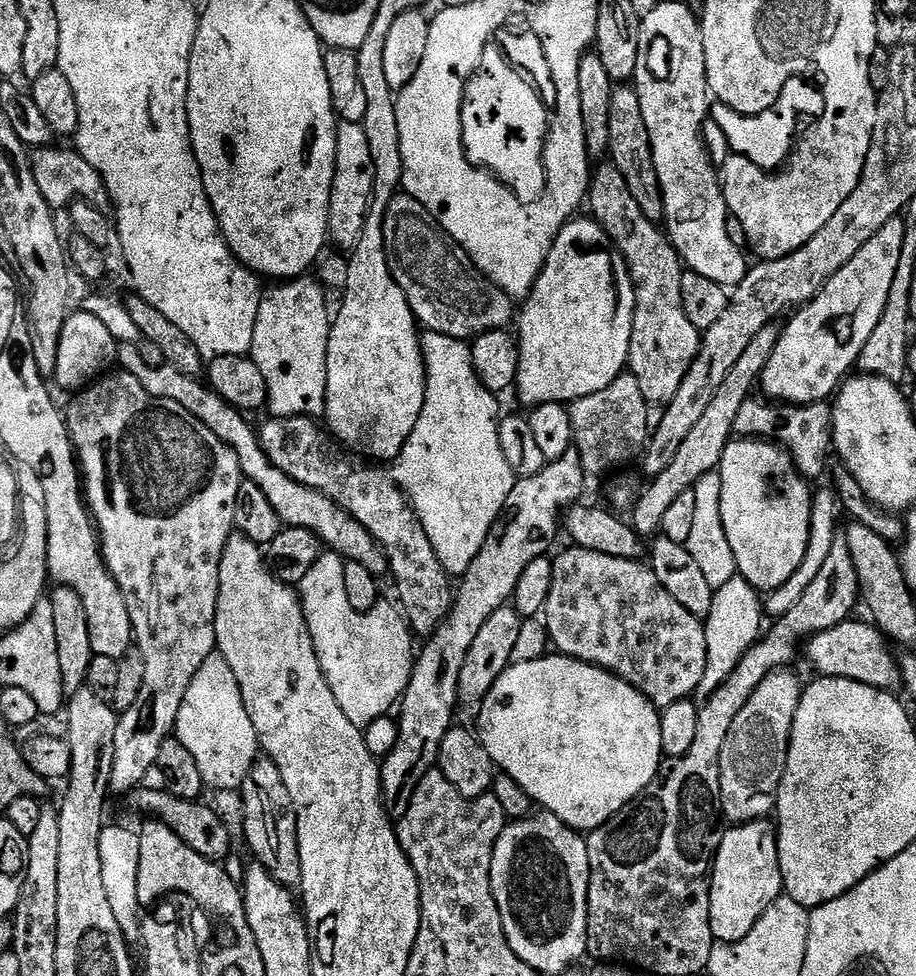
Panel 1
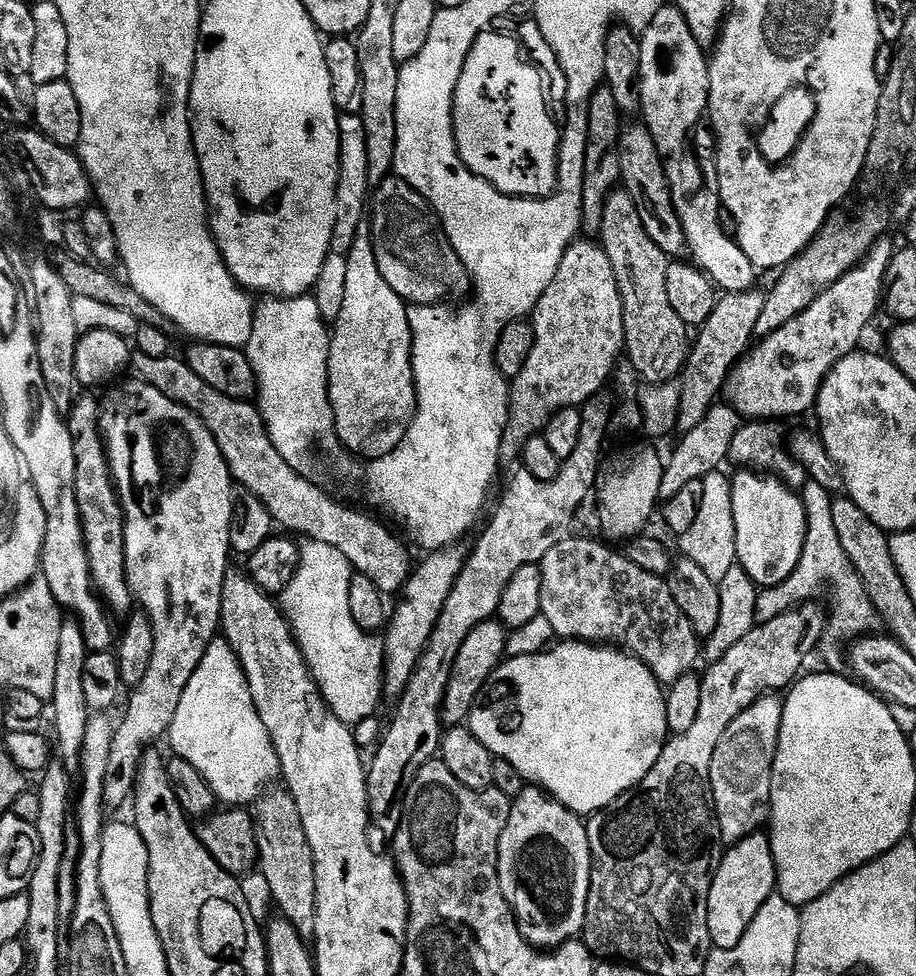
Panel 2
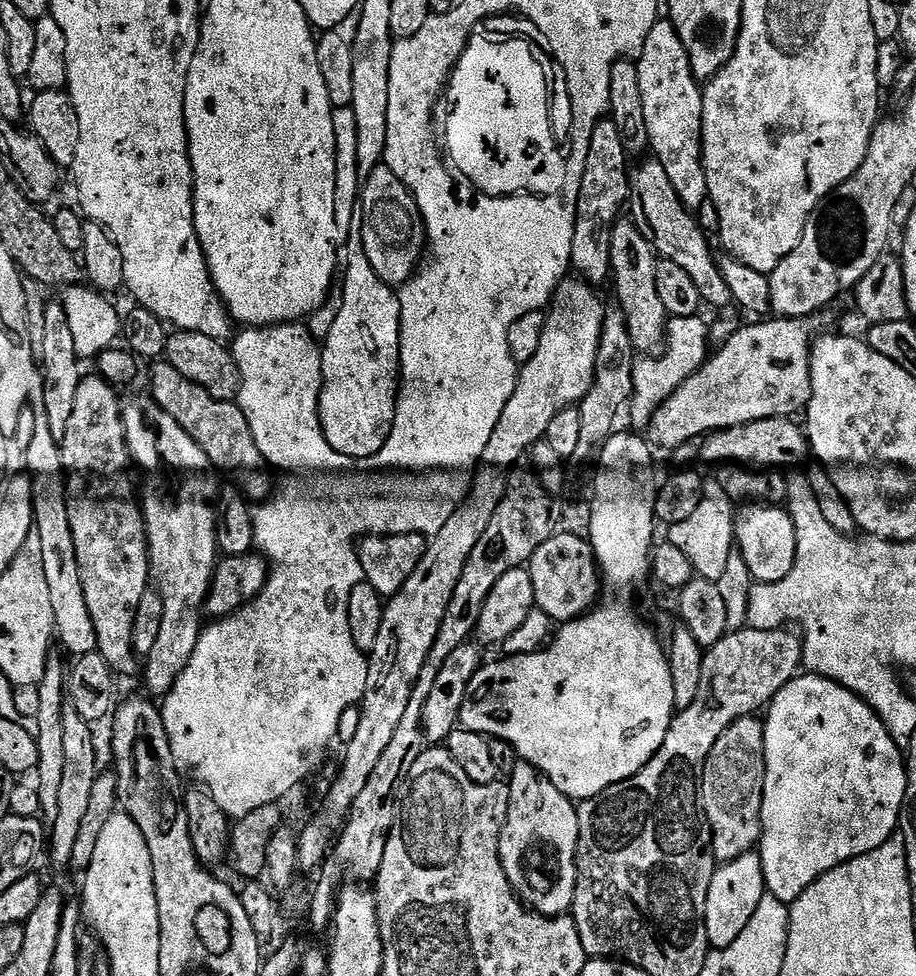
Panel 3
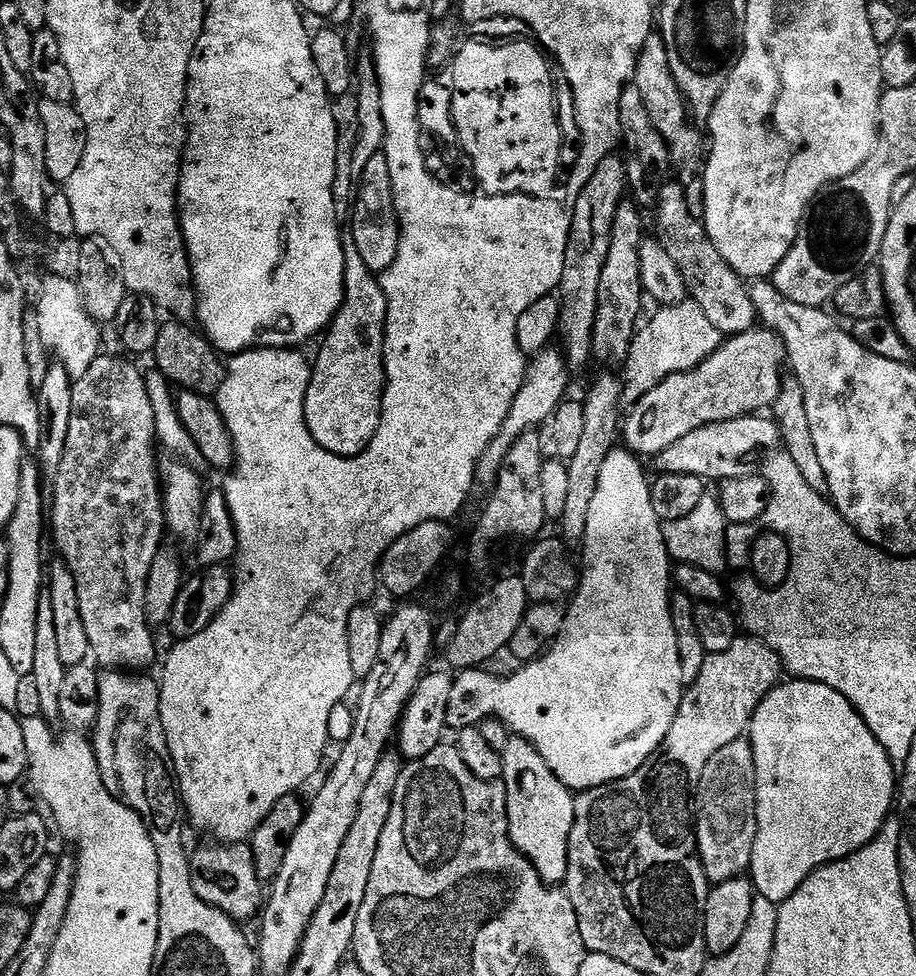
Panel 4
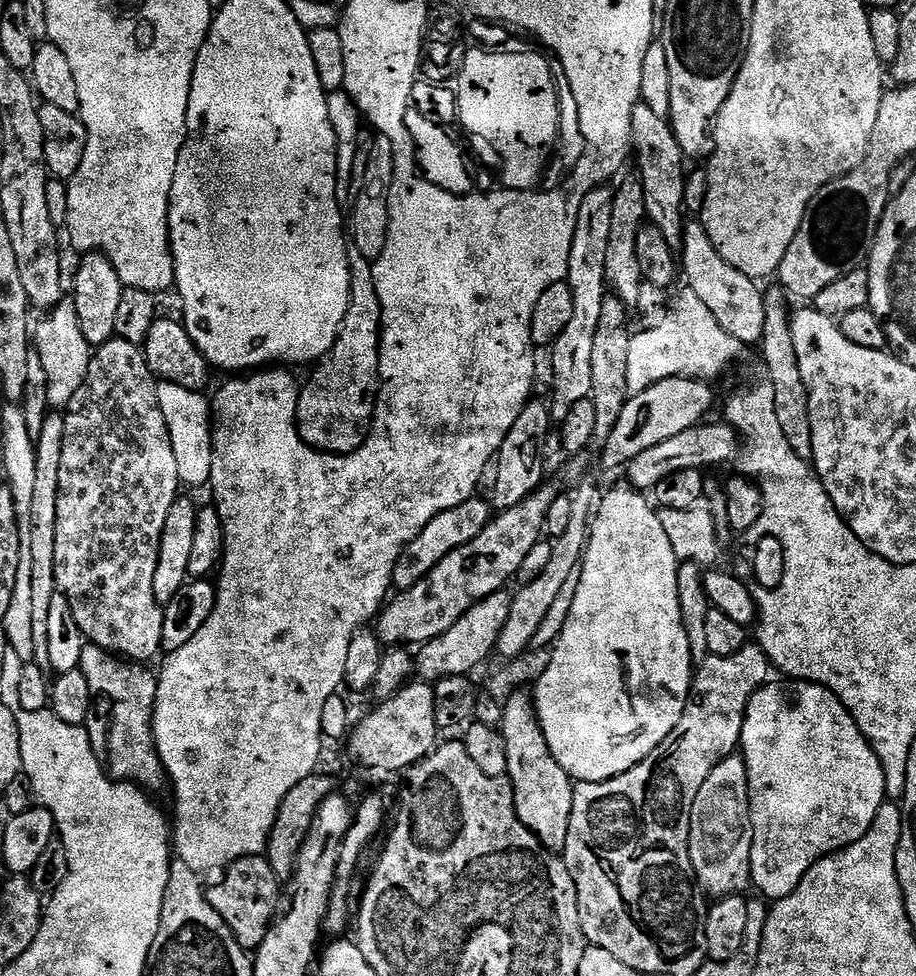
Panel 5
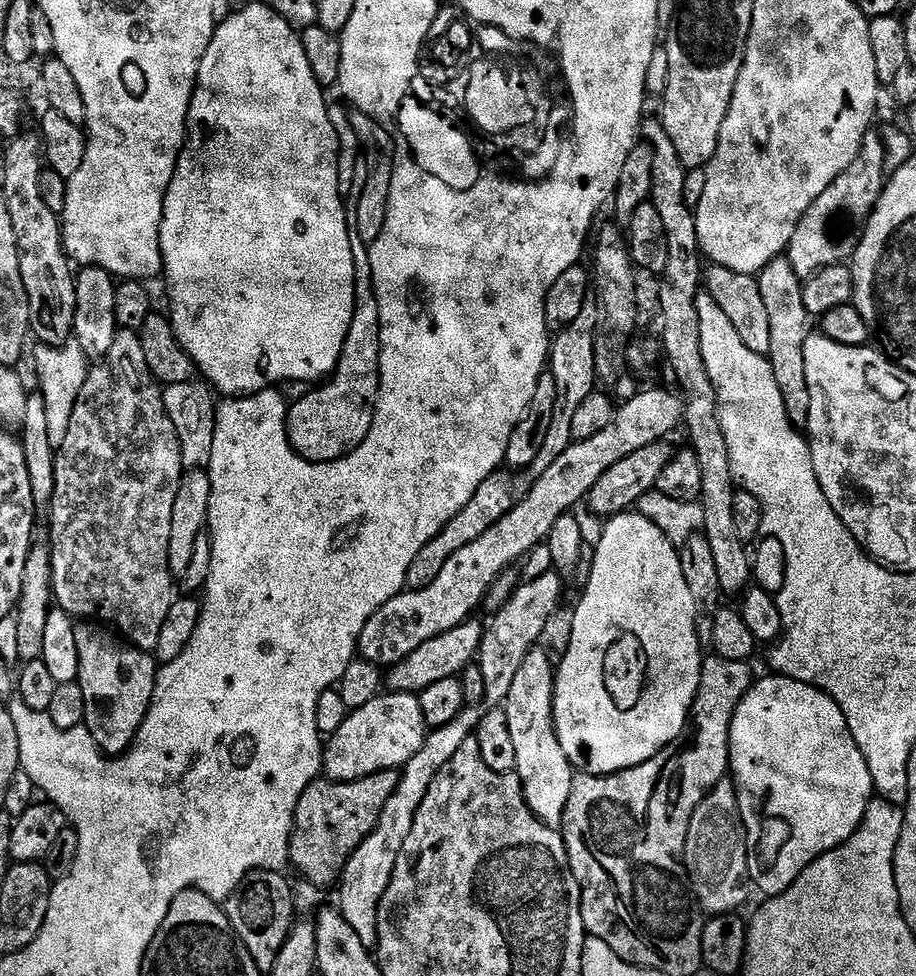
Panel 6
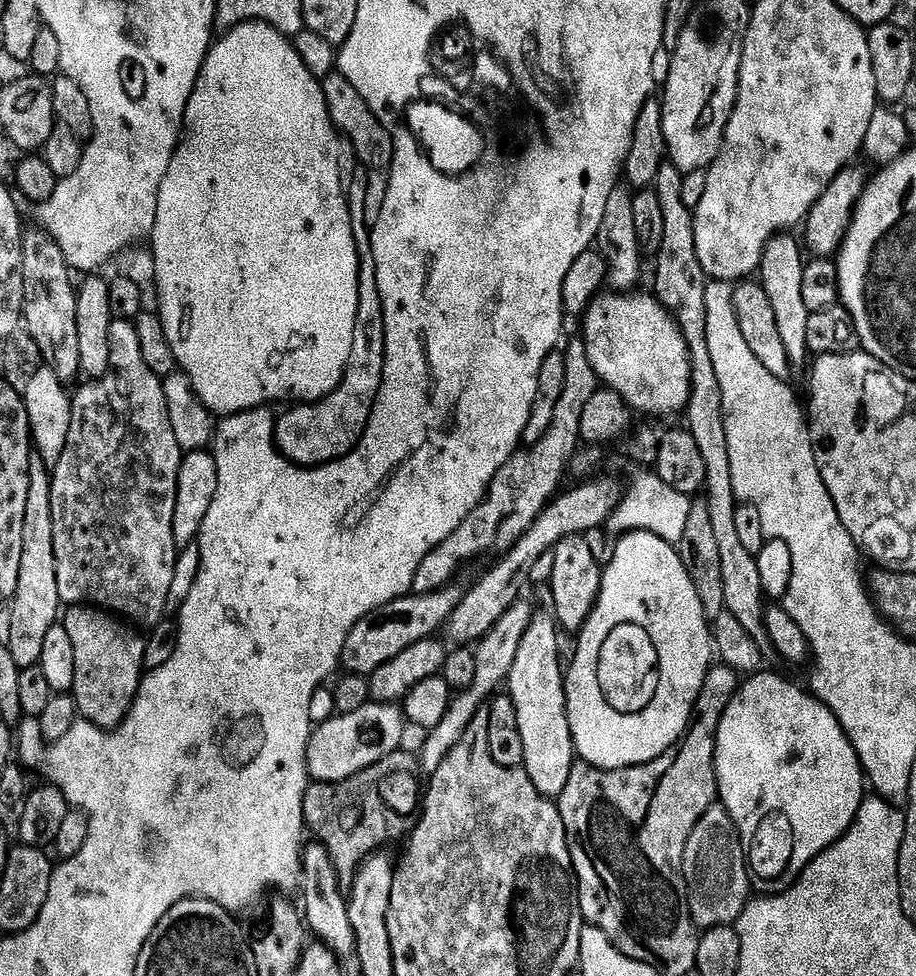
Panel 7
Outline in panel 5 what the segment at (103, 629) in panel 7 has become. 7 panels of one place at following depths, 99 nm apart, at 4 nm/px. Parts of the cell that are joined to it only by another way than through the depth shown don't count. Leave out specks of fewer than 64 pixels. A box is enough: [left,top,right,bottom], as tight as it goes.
[79,643,166,793]

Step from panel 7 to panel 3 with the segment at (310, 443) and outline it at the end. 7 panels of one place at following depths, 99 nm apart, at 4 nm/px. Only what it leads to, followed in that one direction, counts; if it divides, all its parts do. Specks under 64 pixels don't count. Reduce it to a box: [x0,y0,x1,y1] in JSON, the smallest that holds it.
[318,238,400,460]

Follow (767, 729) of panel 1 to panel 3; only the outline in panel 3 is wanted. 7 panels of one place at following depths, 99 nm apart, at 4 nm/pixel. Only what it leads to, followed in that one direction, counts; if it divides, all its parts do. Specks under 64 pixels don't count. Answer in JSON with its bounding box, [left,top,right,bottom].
[700,715,765,864]

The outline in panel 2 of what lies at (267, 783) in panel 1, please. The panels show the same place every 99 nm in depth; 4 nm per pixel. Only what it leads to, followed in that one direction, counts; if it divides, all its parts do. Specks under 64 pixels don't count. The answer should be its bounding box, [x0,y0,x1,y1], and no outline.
[254,787,316,938]

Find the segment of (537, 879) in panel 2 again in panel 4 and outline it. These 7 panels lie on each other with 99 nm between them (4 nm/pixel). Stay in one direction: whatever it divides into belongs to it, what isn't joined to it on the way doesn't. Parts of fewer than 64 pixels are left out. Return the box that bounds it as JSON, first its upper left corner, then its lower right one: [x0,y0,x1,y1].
[502,739,576,885]

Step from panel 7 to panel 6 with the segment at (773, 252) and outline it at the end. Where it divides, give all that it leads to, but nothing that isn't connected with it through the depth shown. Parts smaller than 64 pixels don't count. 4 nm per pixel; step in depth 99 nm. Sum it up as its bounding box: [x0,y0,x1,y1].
[757,256,810,427]

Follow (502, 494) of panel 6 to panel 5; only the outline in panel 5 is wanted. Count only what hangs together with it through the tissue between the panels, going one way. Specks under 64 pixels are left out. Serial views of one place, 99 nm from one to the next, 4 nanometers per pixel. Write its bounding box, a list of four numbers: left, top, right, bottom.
[390,188,614,592]

